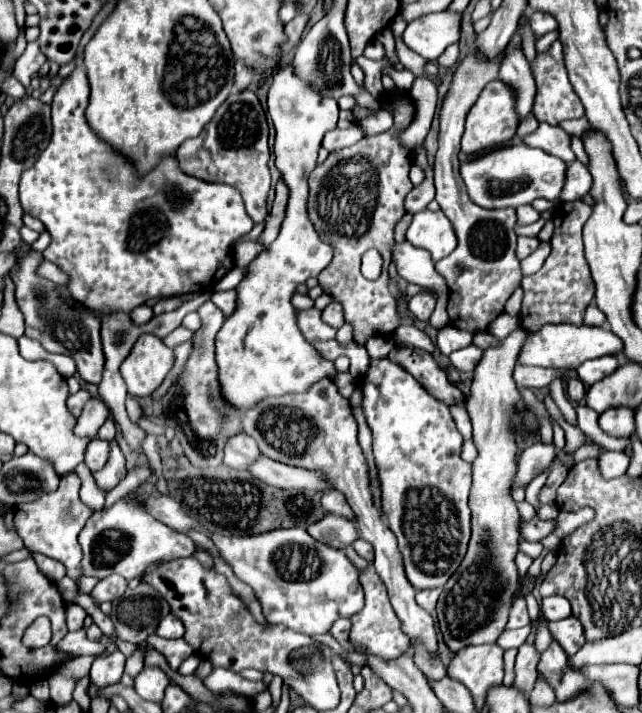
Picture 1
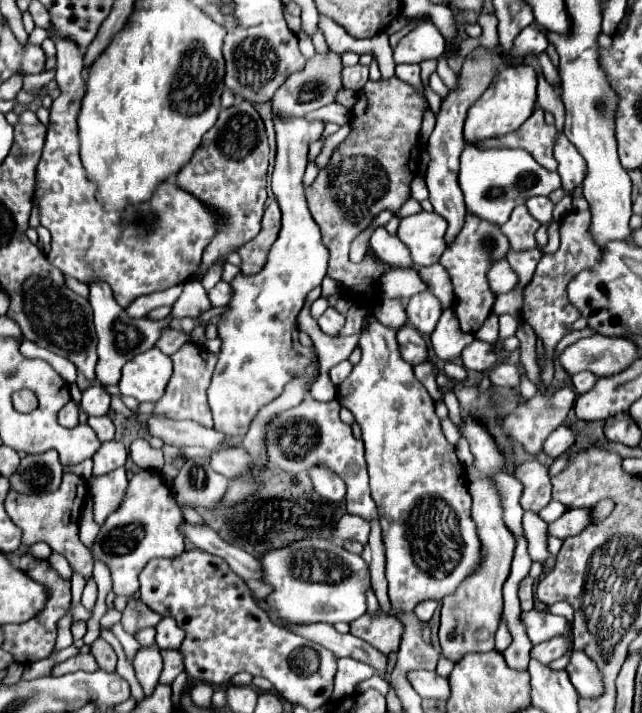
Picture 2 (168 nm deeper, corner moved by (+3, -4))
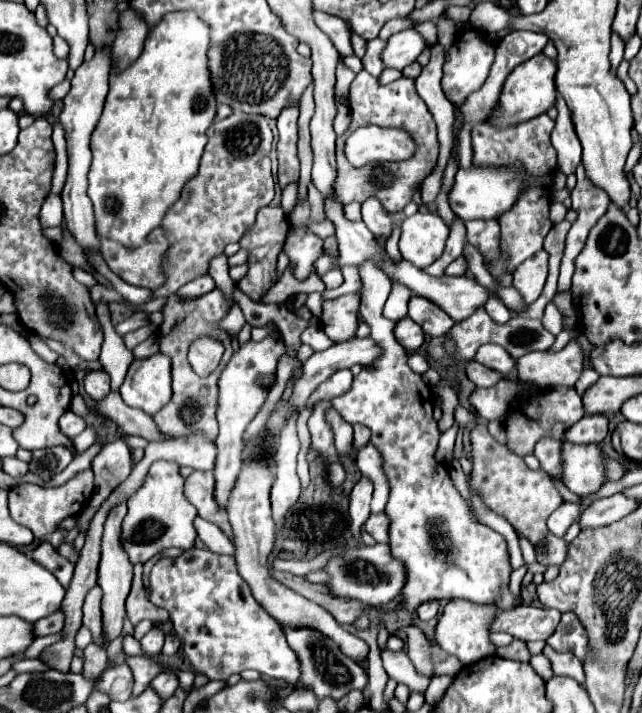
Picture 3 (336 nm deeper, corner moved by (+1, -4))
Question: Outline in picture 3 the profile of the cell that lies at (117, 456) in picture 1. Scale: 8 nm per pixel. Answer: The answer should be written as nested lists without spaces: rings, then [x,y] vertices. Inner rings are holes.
[[[121,504],[111,510],[105,522],[103,532],[103,552],[99,562],[99,580],[97,584],[103,588],[103,600],[101,600],[101,612],[103,612],[103,628],[105,628],[105,644],[101,648],[107,648],[121,632],[123,632],[123,618],[125,618],[125,600],[131,590],[133,580],[133,564],[129,556],[125,556],[125,550],[121,548],[121,520],[127,514],[127,506]]]

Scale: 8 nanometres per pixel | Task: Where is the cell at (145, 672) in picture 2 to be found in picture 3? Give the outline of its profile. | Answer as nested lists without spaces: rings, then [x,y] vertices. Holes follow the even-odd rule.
[[[153,626],[153,628],[141,638],[141,646],[143,646],[143,650],[145,650],[147,654],[159,656],[159,654],[161,654],[161,648],[163,648],[163,638],[165,638],[163,628]]]

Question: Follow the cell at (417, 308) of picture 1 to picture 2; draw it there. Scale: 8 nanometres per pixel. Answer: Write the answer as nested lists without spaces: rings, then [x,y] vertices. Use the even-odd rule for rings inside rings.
[[[431,292],[415,294],[407,304],[407,316],[421,334],[431,334],[439,322],[441,304]]]

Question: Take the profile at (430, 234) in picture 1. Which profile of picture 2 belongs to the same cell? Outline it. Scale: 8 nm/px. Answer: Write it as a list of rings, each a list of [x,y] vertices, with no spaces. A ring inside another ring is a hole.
[[[419,212],[415,216],[407,216],[401,220],[399,230],[397,230],[397,238],[409,248],[411,258],[417,266],[431,266],[431,264],[439,262],[439,256],[447,248],[445,232],[447,232],[447,220],[443,220],[443,216],[439,216],[435,212]]]

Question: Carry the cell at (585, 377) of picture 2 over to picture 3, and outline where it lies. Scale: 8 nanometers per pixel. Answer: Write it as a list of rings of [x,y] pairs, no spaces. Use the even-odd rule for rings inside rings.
[[[585,368],[583,374],[581,374],[581,378],[577,380],[577,384],[575,384],[573,388],[575,388],[579,394],[583,394],[583,392],[585,392],[585,390],[587,390],[587,388],[597,380],[597,378],[599,378],[599,374],[593,372],[593,368]]]

